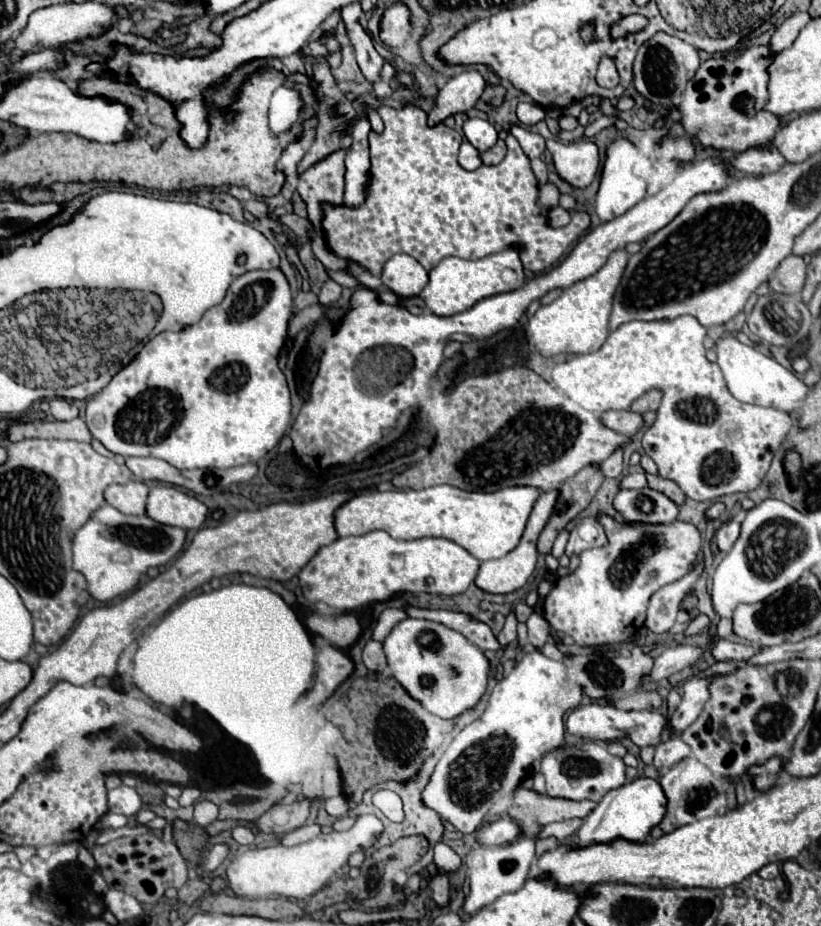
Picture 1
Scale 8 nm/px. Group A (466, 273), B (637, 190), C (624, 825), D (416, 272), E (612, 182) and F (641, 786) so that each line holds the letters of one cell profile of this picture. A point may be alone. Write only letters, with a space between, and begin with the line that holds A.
A
B E
C F
D

